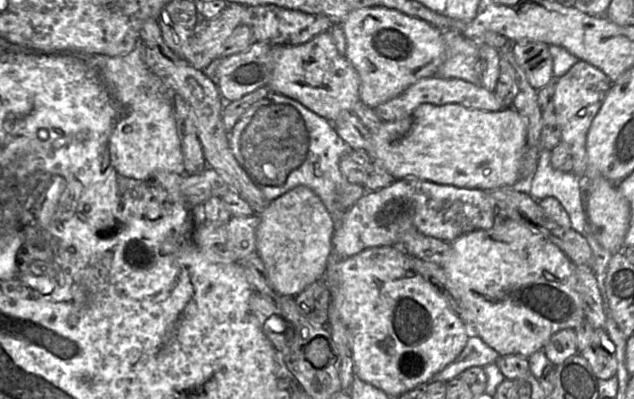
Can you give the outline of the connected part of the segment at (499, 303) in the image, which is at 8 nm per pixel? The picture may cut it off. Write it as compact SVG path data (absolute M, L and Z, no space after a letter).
M507 219L499 226L489 230L475 230L461 235L451 243L447 260L441 266L448 278L448 290L459 307L459 316L467 325L472 334L479 336L488 346L493 348L500 356L511 354L529 358L539 350L543 350L549 339L556 332L563 329L577 329L585 319L580 296L575 290L575 265L564 252L549 241L540 232L533 231L524 223Z

